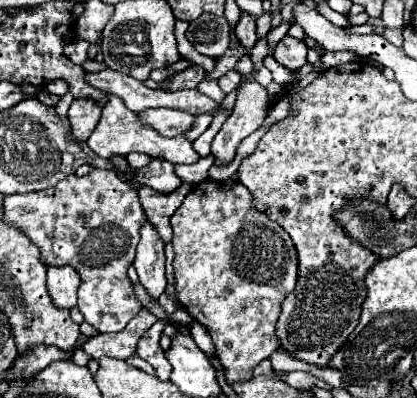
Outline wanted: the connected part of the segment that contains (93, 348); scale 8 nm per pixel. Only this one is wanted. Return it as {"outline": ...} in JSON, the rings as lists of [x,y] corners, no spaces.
{"outline":[[[143,308],[139,316],[131,318],[123,332],[117,334],[97,334],[93,338],[87,338],[87,342],[81,346],[87,356],[99,360],[101,356],[113,356],[113,358],[129,358],[133,356],[137,348],[137,340],[143,336],[147,328],[151,328],[157,322],[157,318]]]}

